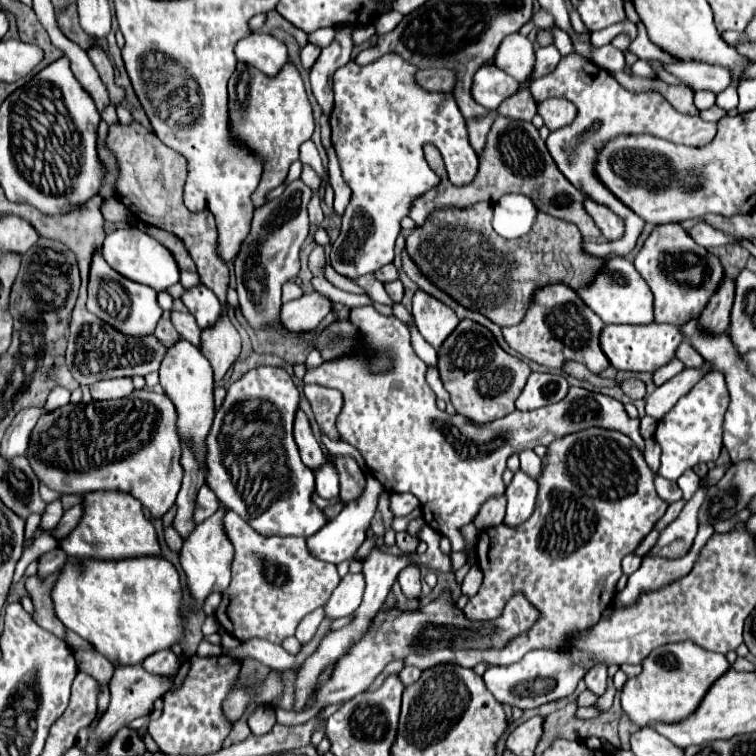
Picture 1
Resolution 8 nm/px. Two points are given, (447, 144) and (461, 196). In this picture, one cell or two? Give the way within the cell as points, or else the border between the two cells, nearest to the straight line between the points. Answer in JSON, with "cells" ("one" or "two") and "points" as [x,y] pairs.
{"cells":"two","points":[[449,181],[456,186],[468,185],[469,183],[471,183],[471,181],[475,178],[476,172],[478,171],[478,154]]}

